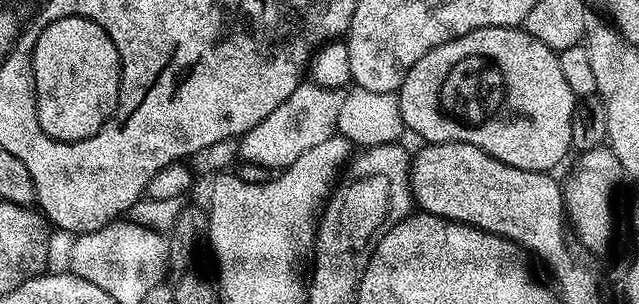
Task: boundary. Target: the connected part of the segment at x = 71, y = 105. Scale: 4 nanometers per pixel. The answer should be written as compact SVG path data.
M69 16L44 28L32 51L36 113L47 136L72 143L96 136L115 112L120 95L120 55L96 22Z

